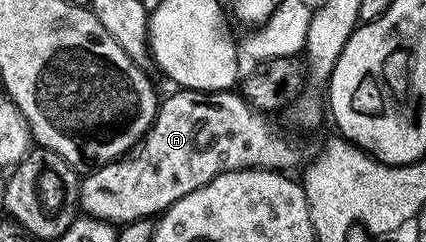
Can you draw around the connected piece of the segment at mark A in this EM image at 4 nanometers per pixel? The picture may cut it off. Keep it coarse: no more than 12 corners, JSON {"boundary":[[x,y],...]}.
{"boundary":[[175,89],[134,151],[88,170],[84,215],[158,217],[299,147],[238,90]]}

